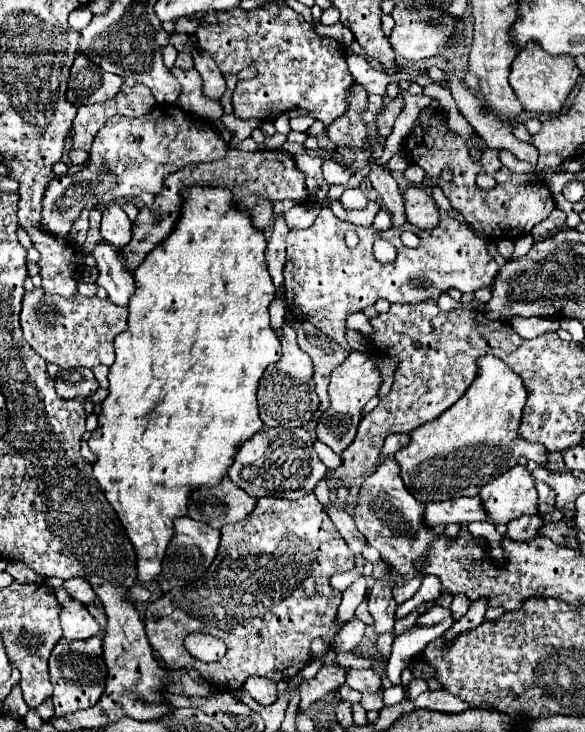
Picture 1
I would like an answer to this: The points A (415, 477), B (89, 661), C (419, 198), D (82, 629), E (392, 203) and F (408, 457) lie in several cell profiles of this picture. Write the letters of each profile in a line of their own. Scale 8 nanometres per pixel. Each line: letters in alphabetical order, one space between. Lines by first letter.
A F
B
C
D
E

